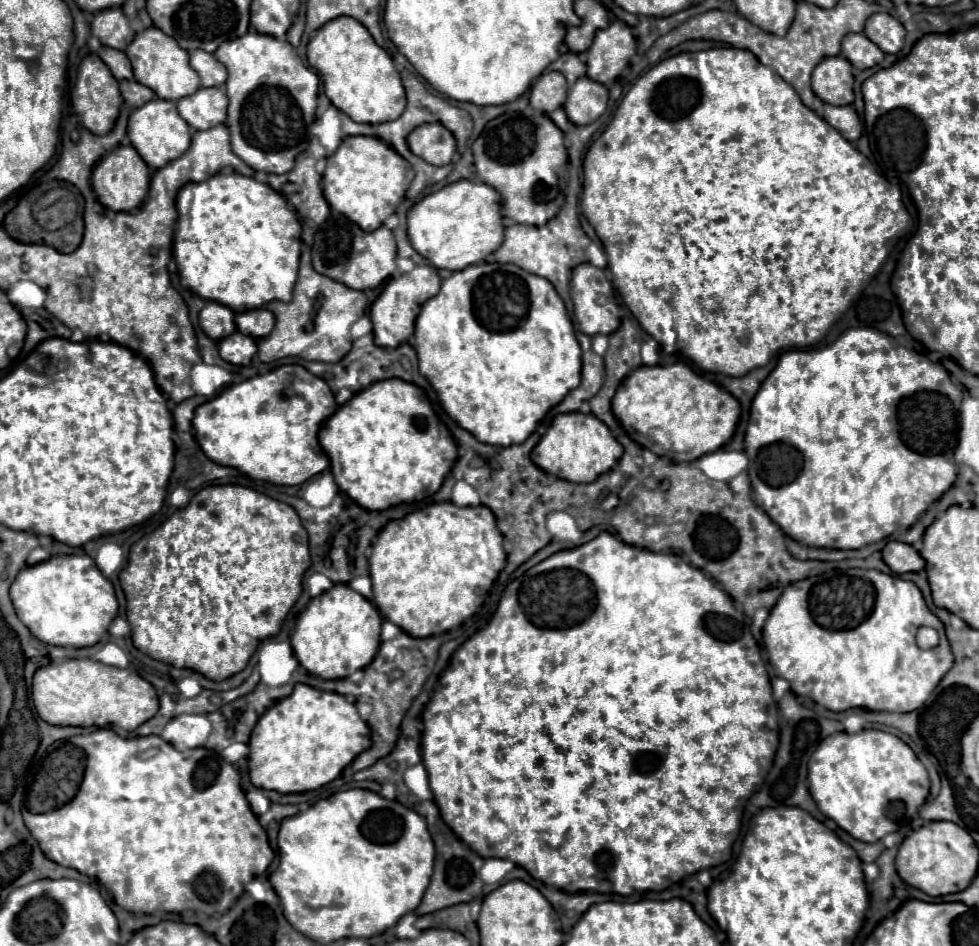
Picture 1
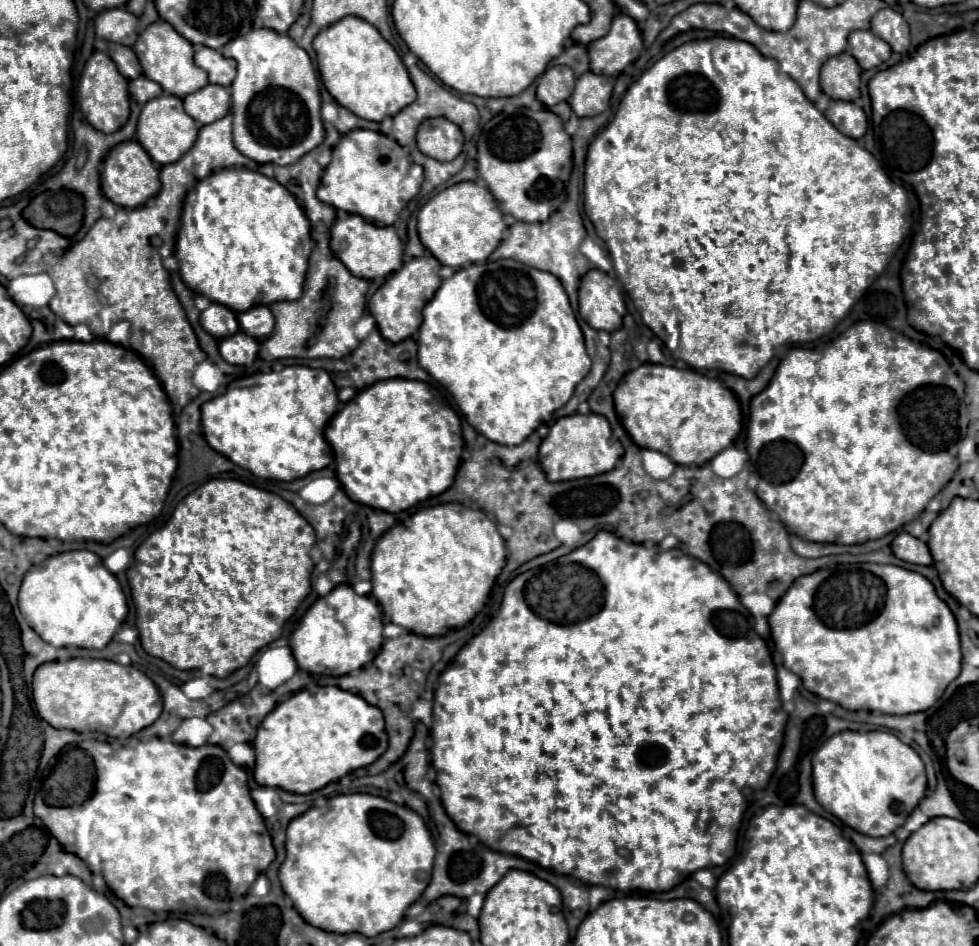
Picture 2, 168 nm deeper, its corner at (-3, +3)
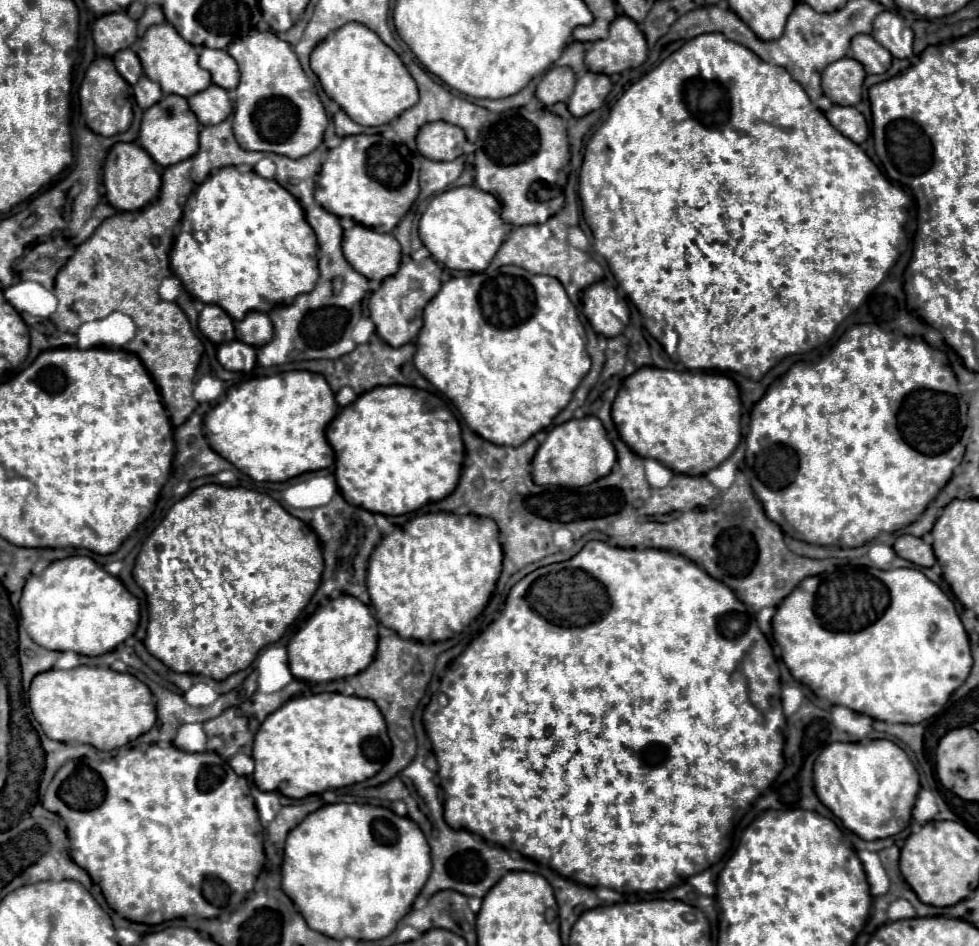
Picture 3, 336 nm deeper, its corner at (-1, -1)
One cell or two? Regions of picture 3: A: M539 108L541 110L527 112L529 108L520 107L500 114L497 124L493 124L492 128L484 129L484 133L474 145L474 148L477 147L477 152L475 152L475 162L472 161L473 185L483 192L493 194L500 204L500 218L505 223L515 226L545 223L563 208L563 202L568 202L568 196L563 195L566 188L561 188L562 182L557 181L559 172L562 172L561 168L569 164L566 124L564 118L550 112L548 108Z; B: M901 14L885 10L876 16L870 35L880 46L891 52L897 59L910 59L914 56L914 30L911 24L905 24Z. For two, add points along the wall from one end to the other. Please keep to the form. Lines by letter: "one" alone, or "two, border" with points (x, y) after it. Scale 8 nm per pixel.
A: one
B: one

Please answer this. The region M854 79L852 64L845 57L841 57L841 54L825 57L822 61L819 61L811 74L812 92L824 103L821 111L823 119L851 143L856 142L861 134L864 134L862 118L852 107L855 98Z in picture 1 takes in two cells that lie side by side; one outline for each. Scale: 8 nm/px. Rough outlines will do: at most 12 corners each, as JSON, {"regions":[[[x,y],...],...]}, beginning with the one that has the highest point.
{"regions":[[[841,54],[819,61],[812,92],[824,104],[854,102],[854,70]],[[824,104],[821,115],[851,143],[864,134],[851,105]]]}

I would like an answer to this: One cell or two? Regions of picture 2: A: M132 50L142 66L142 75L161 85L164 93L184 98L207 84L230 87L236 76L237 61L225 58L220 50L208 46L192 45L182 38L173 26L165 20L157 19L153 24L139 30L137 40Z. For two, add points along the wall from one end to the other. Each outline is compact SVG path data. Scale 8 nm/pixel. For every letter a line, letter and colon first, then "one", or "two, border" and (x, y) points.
A: two, border (195, 46), (193, 49), (193, 60), (205, 72), (210, 82)

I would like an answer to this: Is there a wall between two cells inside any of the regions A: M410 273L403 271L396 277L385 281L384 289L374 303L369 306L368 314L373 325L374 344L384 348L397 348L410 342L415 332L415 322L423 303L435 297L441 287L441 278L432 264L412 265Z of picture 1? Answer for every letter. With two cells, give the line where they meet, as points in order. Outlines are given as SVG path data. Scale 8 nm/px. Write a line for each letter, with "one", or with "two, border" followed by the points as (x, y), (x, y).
A: one

